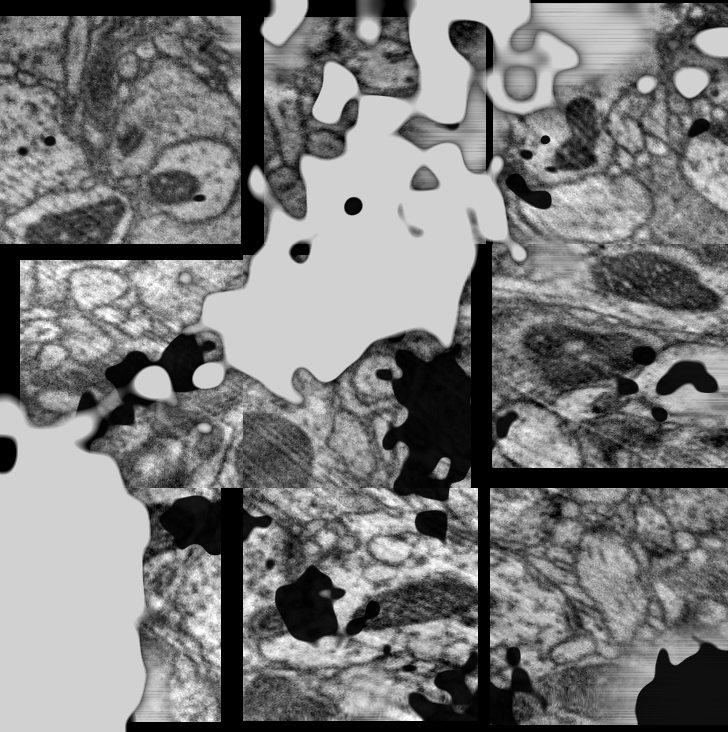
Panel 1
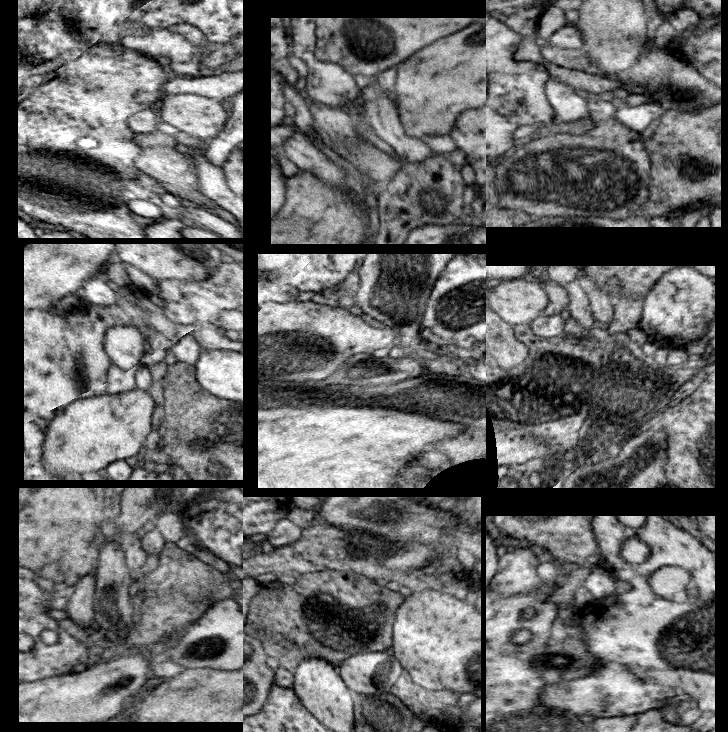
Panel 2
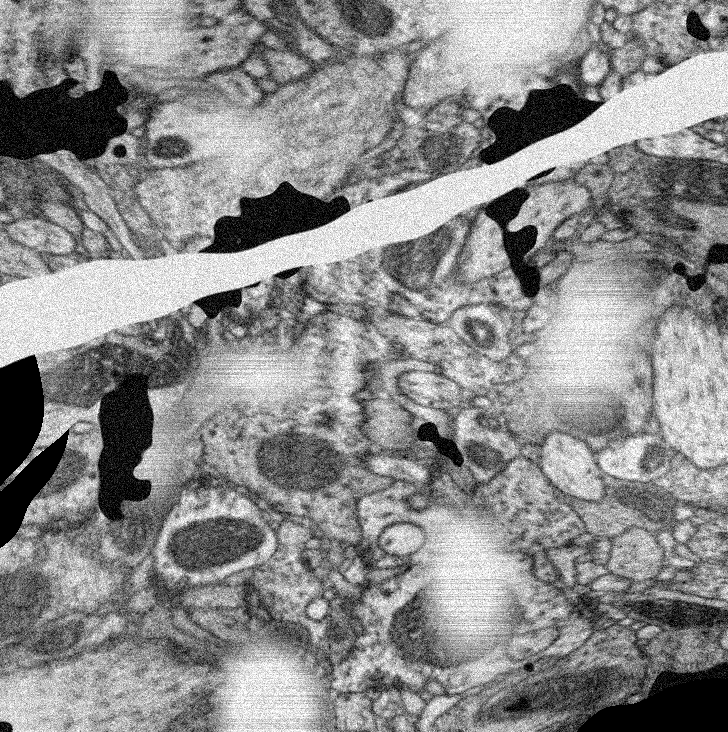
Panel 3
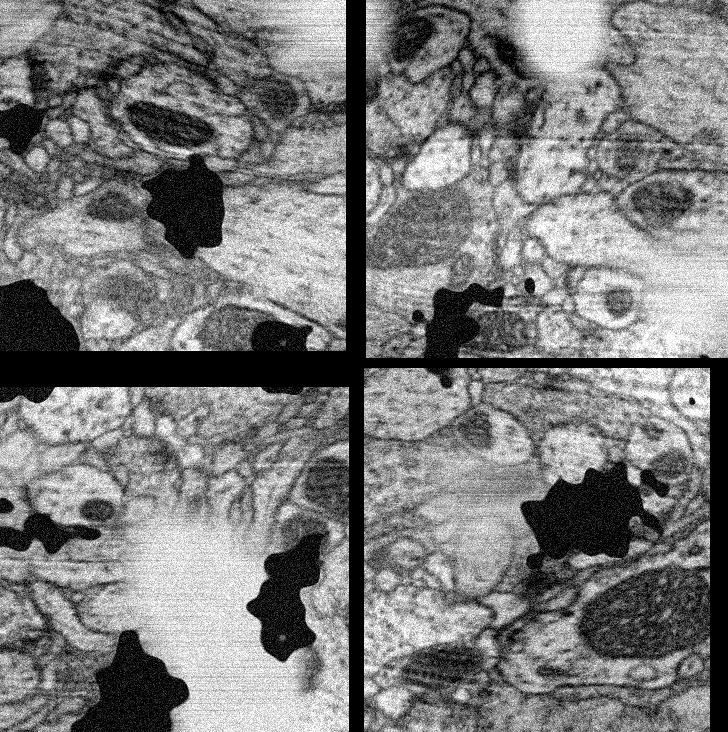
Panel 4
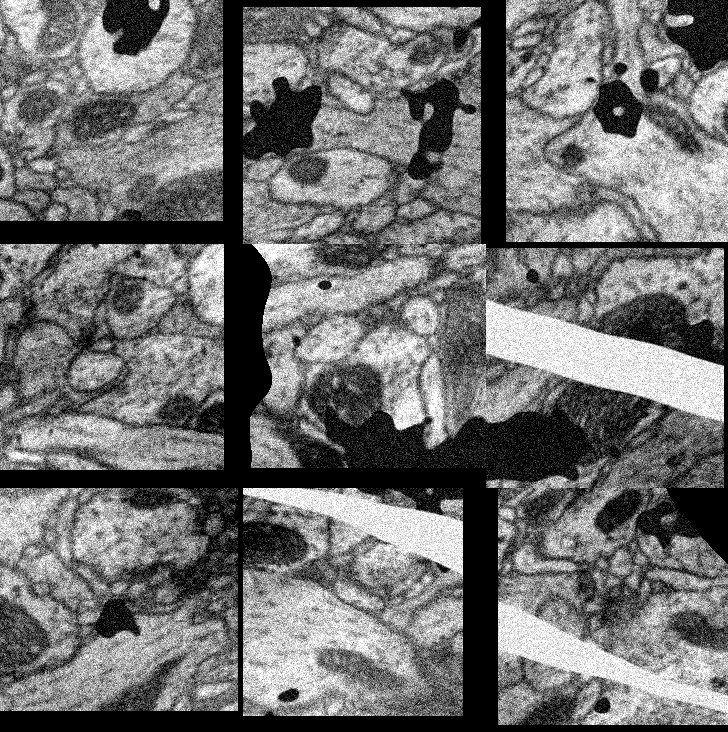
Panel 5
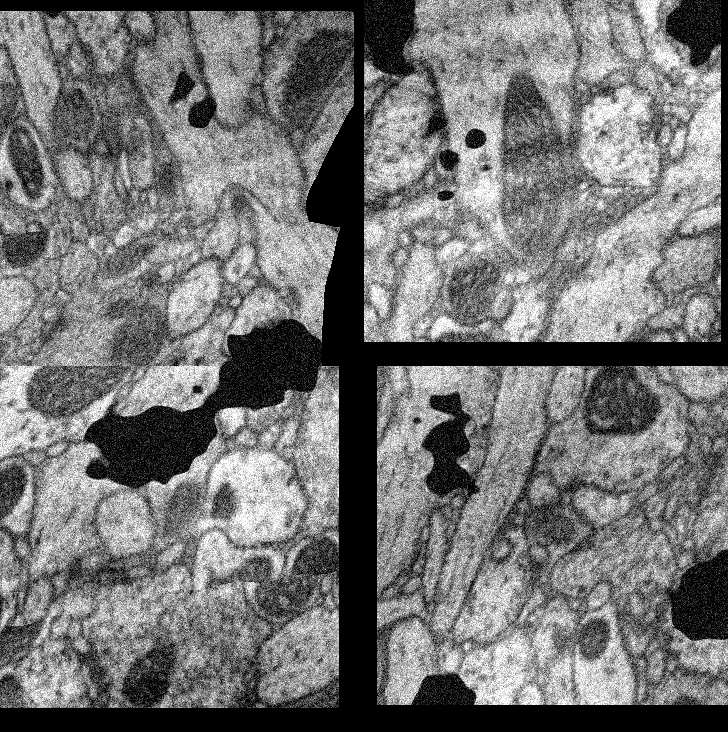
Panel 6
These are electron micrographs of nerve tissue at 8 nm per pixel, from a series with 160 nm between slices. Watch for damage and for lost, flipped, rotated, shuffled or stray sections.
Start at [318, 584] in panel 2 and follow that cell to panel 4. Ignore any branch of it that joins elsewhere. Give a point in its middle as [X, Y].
[537, 406]

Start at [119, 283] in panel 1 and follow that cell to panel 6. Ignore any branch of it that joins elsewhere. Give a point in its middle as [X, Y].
[564, 391]

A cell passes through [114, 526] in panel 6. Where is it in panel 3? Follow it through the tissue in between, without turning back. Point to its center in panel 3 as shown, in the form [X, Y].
[636, 560]

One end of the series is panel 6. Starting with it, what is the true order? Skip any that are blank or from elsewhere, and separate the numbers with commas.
6, 5, 4, 3, 2, 1

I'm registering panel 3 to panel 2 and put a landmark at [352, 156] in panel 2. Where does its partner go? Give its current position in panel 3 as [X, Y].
[322, 118]

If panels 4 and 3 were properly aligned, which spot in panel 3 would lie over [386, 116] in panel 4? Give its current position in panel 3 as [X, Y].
[679, 34]

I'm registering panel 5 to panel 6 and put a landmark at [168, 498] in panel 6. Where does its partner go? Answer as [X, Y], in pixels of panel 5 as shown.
[521, 720]

